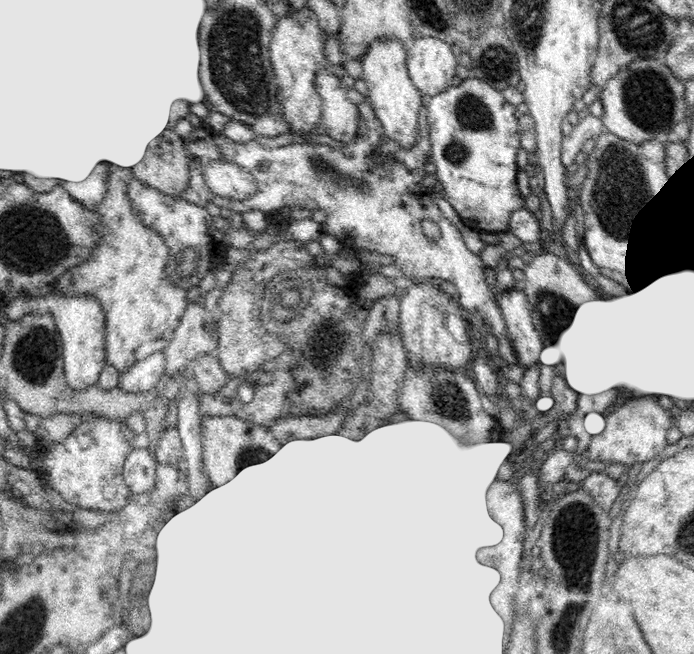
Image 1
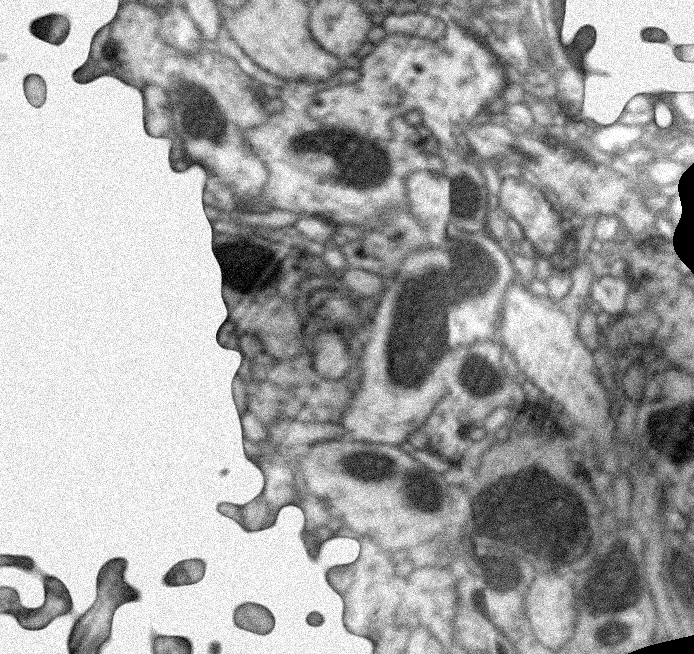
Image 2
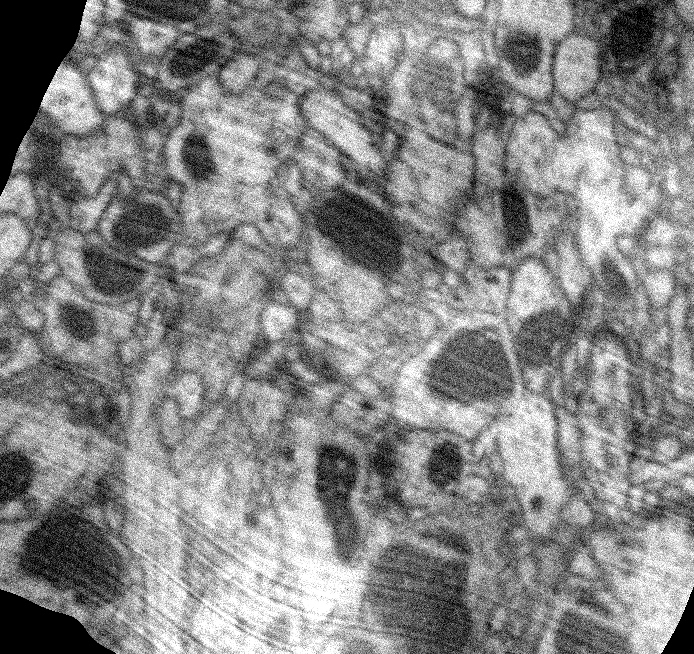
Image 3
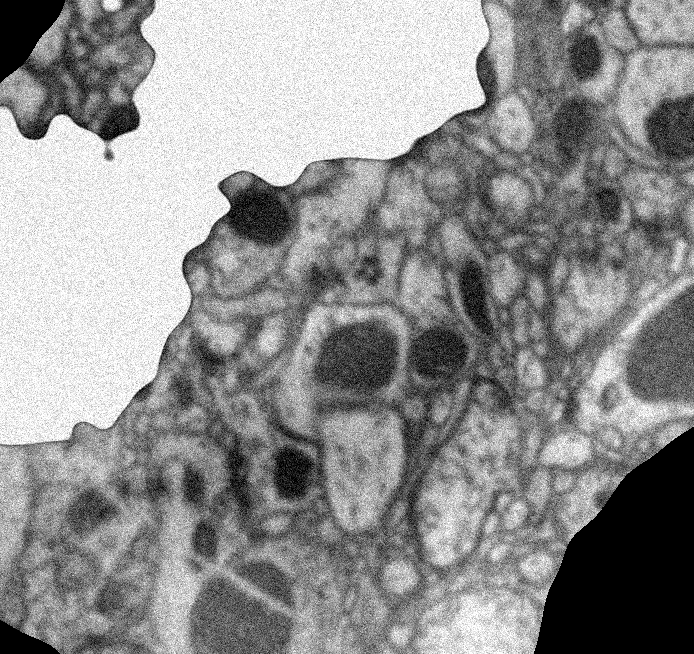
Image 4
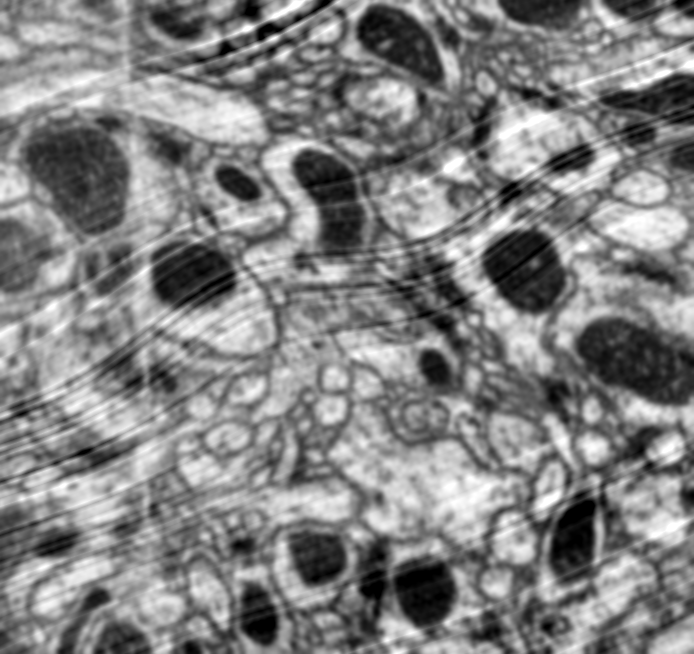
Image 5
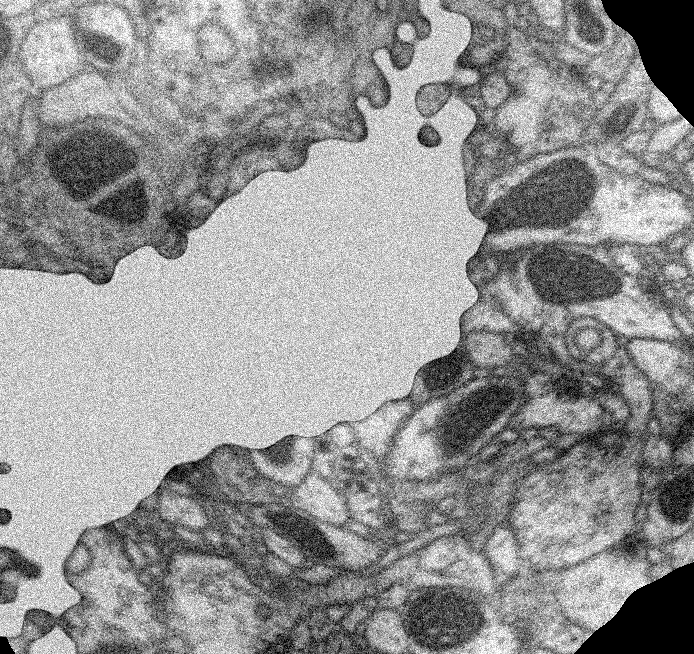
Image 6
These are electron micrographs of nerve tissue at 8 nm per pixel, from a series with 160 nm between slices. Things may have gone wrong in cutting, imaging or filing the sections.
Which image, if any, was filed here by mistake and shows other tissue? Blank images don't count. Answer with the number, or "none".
none

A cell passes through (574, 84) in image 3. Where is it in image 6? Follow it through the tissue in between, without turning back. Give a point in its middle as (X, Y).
(385, 630)

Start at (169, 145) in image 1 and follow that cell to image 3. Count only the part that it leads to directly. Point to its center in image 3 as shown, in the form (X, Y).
(318, 160)

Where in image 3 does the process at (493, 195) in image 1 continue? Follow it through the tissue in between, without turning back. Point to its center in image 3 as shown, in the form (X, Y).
(587, 159)

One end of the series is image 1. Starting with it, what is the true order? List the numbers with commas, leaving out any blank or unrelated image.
1, 5, 2, 3, 4, 6

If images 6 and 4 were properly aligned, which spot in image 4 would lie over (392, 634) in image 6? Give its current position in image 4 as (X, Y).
(506, 113)

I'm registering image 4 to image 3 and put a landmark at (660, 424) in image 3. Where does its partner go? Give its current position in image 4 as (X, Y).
(515, 489)

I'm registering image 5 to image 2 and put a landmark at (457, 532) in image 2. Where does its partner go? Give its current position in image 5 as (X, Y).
(128, 243)

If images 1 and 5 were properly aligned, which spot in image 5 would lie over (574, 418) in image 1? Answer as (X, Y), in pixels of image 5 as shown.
(306, 58)

